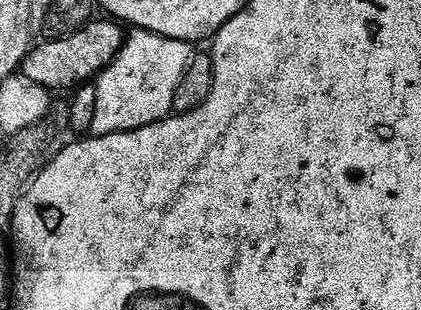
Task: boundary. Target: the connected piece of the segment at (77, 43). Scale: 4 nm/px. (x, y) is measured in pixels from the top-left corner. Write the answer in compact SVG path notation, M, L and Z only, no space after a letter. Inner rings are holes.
M93 20L87 22L78 32L53 37L48 40L52 42L44 42L41 46L40 43L33 45L28 55L24 57L22 73L26 80L34 80L34 84L46 88L49 92L57 92L56 90L72 92L81 84L91 83L113 62L124 46L125 27L119 21L107 21Z

